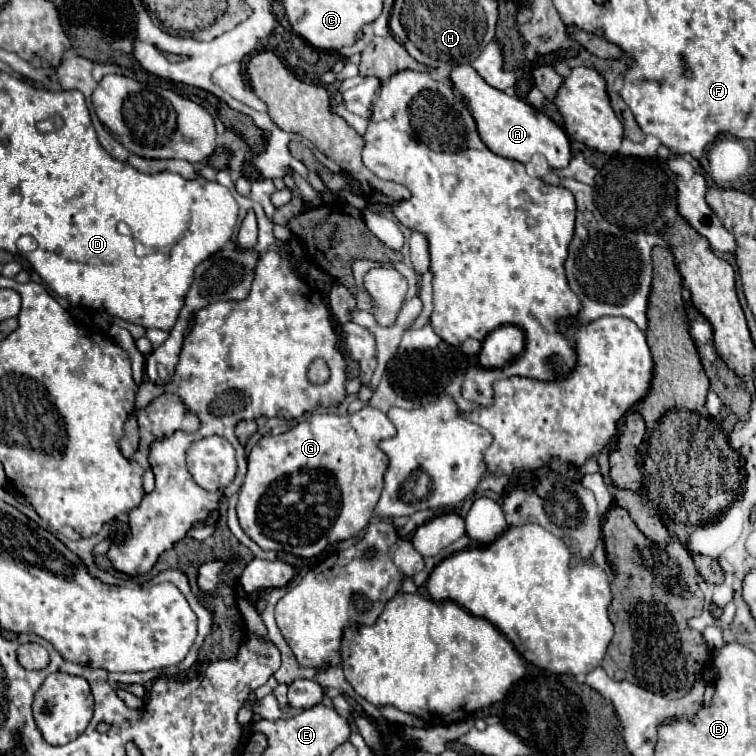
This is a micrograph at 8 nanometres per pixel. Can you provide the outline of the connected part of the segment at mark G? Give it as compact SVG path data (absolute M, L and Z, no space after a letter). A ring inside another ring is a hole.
M367 405L351 415L311 413L293 429L275 437L259 439L259 443L249 453L247 477L239 491L237 517L243 531L265 551L287 551L299 557L319 555L329 543L357 535L367 527L373 515L389 463L387 455L377 447L377 443L393 435L395 427L387 415Z

